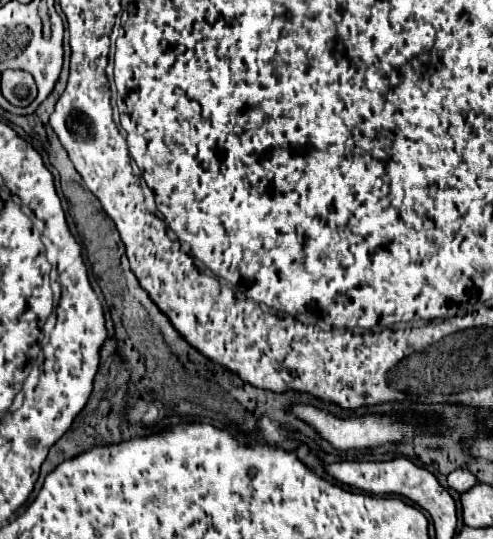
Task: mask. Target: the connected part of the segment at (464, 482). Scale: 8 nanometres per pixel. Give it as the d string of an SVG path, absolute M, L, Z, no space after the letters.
M455 469L453 473L447 475L447 483L457 493L465 493L477 483L477 479L475 479L475 475L469 469Z

